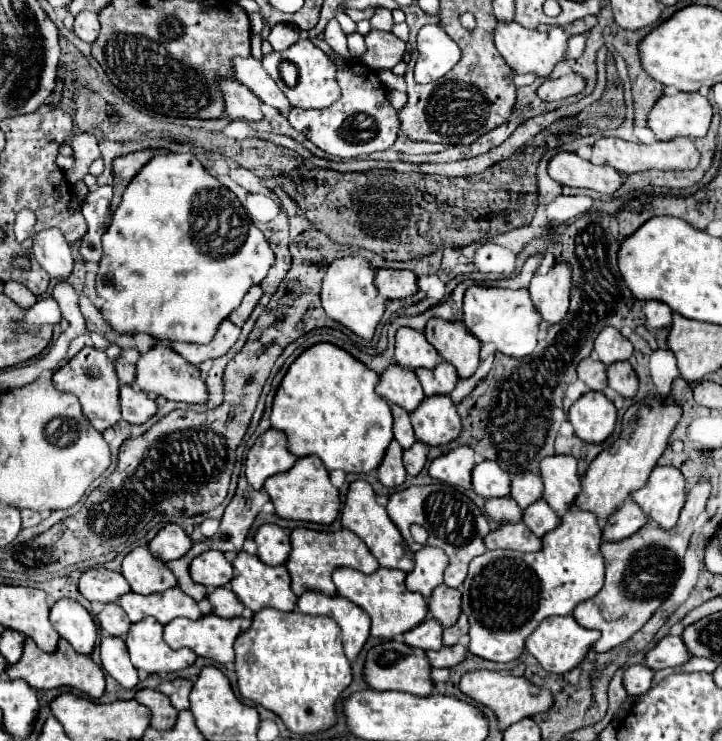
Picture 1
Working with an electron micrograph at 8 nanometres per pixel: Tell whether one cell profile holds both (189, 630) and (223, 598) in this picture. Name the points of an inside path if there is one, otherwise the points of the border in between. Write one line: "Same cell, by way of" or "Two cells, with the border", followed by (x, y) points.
Two cells, with the border (213, 614), (217, 615), (217, 617), (223, 617), (223, 619), (232, 619), (241, 616)

